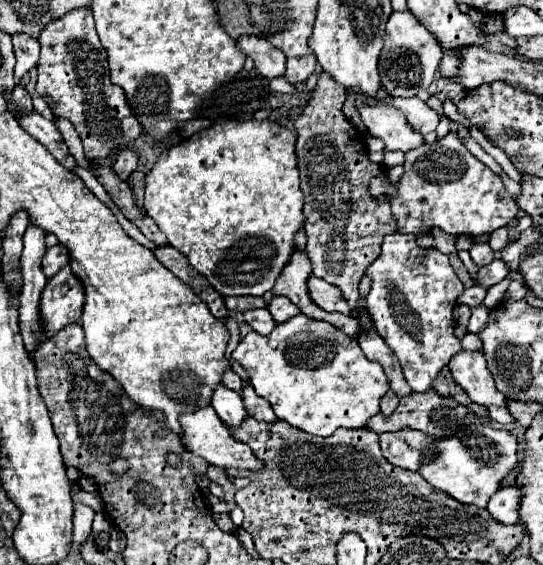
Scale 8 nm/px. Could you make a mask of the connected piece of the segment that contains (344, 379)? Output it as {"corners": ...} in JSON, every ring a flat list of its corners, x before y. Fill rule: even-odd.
{"corners":[[302,313,276,325,266,337,250,331,232,359,248,371,250,385,272,405,278,419,320,437,330,437,340,427,366,429,370,417,380,413,380,399,390,389,382,365,368,361,354,337]]}

